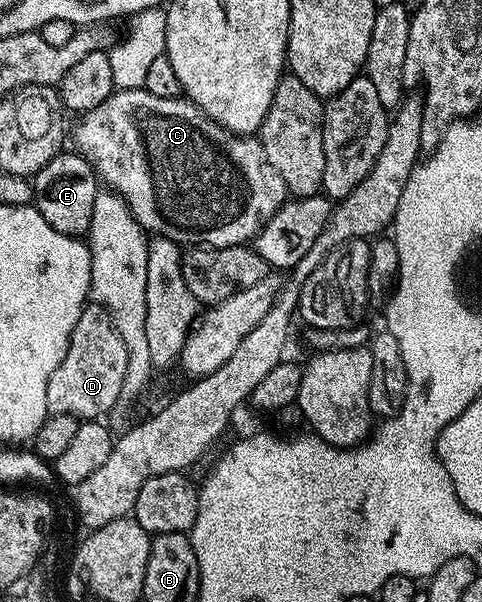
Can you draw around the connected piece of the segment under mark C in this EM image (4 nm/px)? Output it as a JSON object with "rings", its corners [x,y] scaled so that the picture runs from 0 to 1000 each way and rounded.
{"rings":[[[241,148],[232,151],[224,164],[210,168],[210,174],[201,174],[201,181],[170,186],[162,198],[164,206],[156,211],[158,241],[154,239],[162,256],[189,269],[191,277],[197,279],[199,292],[228,316],[261,334],[276,360],[284,360],[284,367],[295,374],[299,384],[315,392],[357,397],[373,407],[411,407],[425,412],[512,407],[529,397],[552,370],[587,346],[587,339],[598,336],[600,319],[591,301],[583,301],[583,287],[575,287],[575,281],[566,281],[566,274],[558,274],[558,267],[546,252],[544,236],[529,228],[485,224],[481,218],[471,218],[456,204],[440,201],[407,171],[396,169],[386,161],[344,164],[342,161],[317,161],[317,154],[309,154],[301,148],[276,151]]]}

